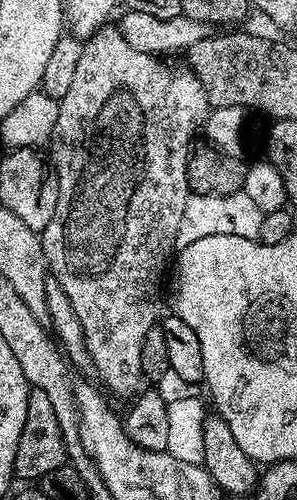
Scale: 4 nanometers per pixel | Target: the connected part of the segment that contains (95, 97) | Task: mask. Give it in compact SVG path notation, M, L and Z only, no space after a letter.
M107 23L102 27L96 28L94 31L96 33L93 34L91 38L86 38L86 40L83 41L81 59L77 63L77 72L75 72L73 83L69 86L69 91L65 91L65 95L58 98L59 114L57 115L57 123L53 127L53 135L49 142L49 150L51 149L51 153L49 152L49 161L55 170L55 178L59 184L57 187L57 207L53 211L53 219L49 219L47 226L41 230L41 236L43 238L43 250L45 251L45 259L47 260L47 268L53 276L53 279L58 282L61 289L65 291L65 295L69 295L69 303L73 303L73 311L77 311L77 319L81 321L81 327L83 328L83 334L85 335L85 343L87 344L87 355L90 368L95 368L96 375L107 384L107 387L111 392L116 393L119 397L128 397L128 399L131 399L140 392L141 385L139 385L139 381L142 382L144 380L144 375L141 371L141 343L145 343L145 335L149 332L149 327L156 325L157 318L160 316L159 288L163 285L162 277L163 272L167 269L167 260L169 260L170 257L172 260L173 254L176 252L177 246L175 240L177 239L179 228L181 227L181 215L185 215L185 203L189 196L189 190L187 188L187 159L189 150L193 145L191 140L194 139L195 132L197 132L198 129L200 132L200 130L204 128L209 112L209 102L207 100L205 87L201 87L201 79L197 79L197 75L191 72L190 68L182 67L183 69L174 69L173 66L166 65L166 63L163 62L165 60L162 56L153 53L143 53L141 50L134 49L123 37L121 29L114 24Z

